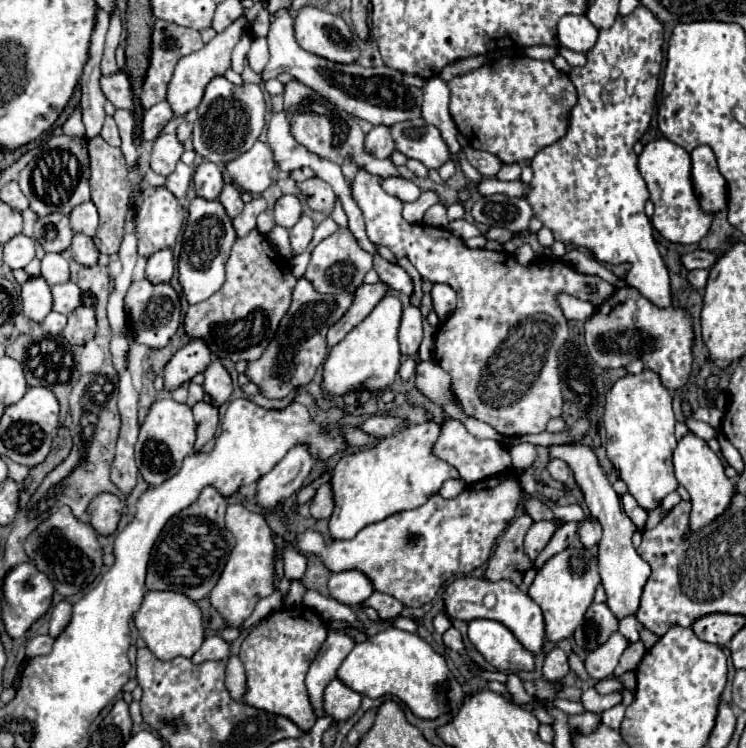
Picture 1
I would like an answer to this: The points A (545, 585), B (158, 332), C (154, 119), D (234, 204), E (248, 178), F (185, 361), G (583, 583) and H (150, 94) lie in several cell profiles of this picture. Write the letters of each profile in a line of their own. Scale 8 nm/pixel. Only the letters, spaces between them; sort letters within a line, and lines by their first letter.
A G
B
C
D
E
F
H

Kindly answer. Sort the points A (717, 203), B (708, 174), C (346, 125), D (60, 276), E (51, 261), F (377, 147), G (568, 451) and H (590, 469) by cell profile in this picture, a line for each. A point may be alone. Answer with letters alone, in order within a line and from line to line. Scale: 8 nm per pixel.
A B
C
D E
F
G H

